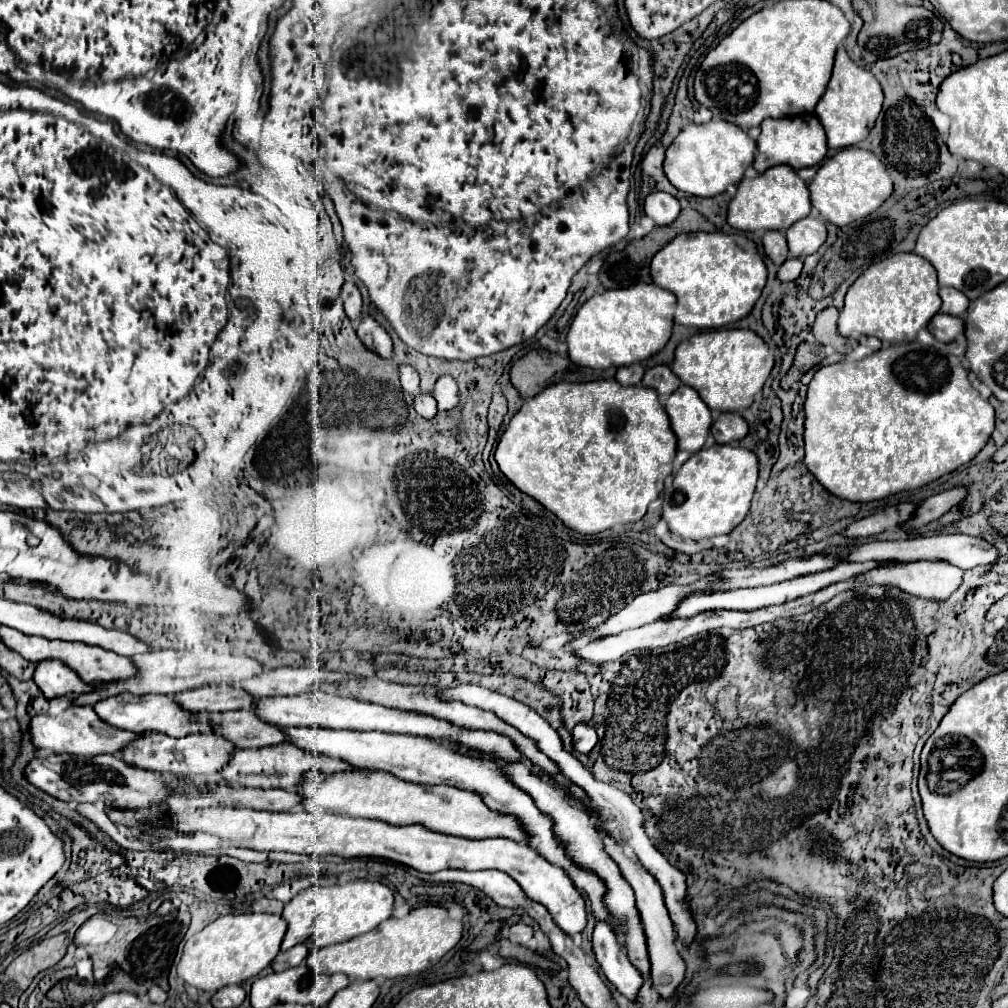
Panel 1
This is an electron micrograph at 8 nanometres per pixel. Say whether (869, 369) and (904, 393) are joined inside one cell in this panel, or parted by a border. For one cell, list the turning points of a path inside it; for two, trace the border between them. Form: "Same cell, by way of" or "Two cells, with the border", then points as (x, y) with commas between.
Same cell, by way of (876, 365)

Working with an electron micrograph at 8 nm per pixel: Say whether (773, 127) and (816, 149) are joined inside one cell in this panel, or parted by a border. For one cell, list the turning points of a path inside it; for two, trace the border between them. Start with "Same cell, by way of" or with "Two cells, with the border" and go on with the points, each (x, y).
Same cell, by way of (781, 131), (793, 153)

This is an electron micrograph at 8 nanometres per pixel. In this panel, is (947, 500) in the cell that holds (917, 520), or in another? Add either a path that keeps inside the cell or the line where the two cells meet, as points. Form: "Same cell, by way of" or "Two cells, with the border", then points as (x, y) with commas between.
Same cell, by way of (932, 516)

